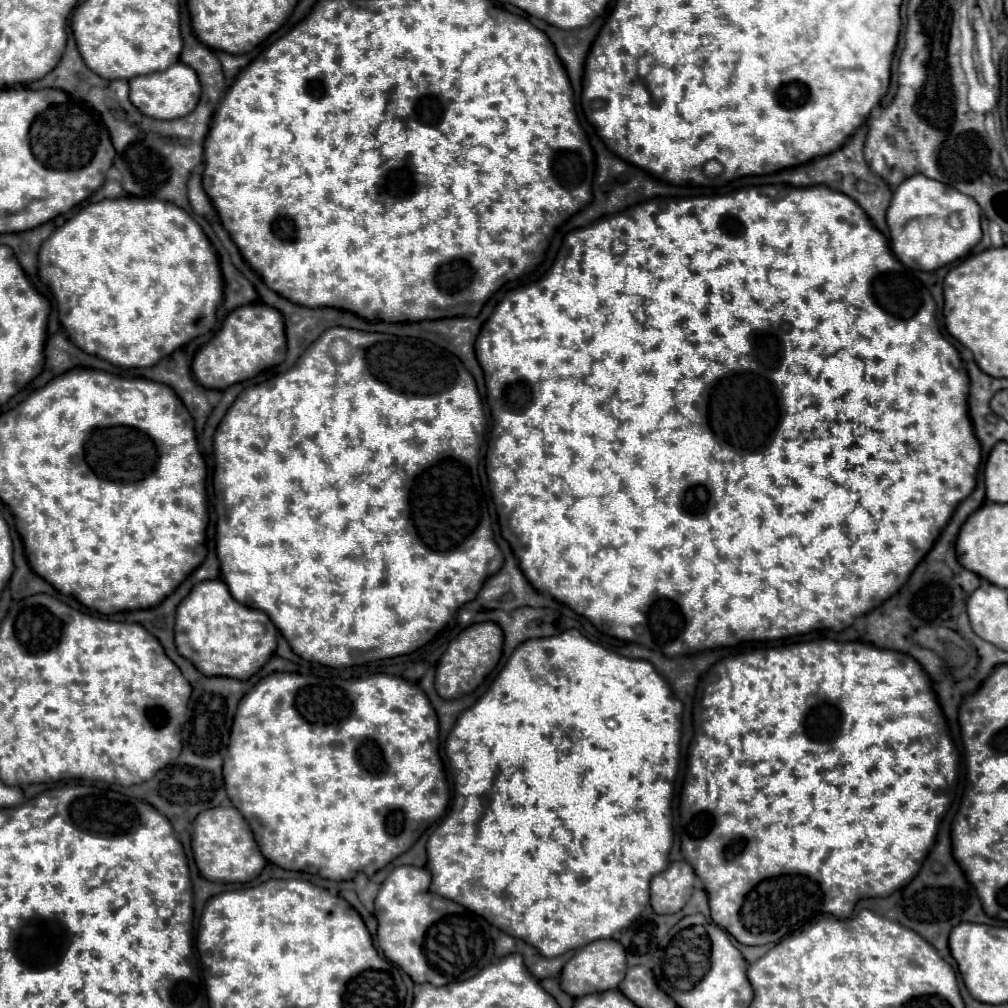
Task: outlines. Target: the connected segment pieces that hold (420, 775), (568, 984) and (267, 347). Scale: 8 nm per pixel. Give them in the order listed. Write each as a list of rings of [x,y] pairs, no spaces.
[[[318,668],[314,674],[296,674],[296,672],[274,672],[260,680],[238,704],[234,714],[234,724],[230,732],[230,744],[224,758],[224,784],[232,804],[244,814],[250,824],[254,838],[260,846],[260,852],[266,860],[296,872],[320,874],[328,880],[352,880],[358,874],[374,876],[394,858],[404,854],[420,834],[432,826],[448,804],[448,786],[442,772],[442,760],[438,754],[438,716],[430,706],[428,696],[412,682],[388,676],[374,674],[368,678],[342,678],[340,670]]]
[[[596,940],[590,942],[588,946],[580,948],[570,962],[562,968],[562,990],[568,992],[570,996],[586,996],[594,992],[604,992],[604,990],[614,990],[626,974],[626,954],[624,946],[616,940]]]
[[[248,304],[240,306],[228,314],[220,332],[196,354],[192,362],[194,378],[204,388],[224,390],[236,382],[254,378],[270,366],[284,362],[286,336],[284,336],[284,316],[280,310],[268,304]]]

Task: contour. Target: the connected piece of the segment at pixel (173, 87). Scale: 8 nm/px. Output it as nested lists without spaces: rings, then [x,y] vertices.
[[[176,62],[168,70],[152,72],[144,76],[136,76],[130,80],[130,100],[134,106],[138,106],[146,116],[160,118],[160,120],[174,120],[190,114],[200,98],[200,80],[194,68],[188,64]]]

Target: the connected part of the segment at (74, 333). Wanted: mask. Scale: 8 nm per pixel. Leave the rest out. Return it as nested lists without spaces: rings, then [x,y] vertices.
[[[136,196],[102,200],[102,202],[86,206],[76,218],[68,220],[48,240],[44,240],[44,244],[38,252],[38,272],[40,272],[40,280],[50,286],[50,290],[58,302],[58,318],[62,322],[62,326],[66,328],[70,340],[84,352],[104,358],[110,364],[120,366],[120,368],[150,368],[156,362],[160,362],[164,356],[170,356],[174,350],[188,344],[190,340],[194,340],[202,334],[208,334],[216,324],[216,310],[218,310],[218,304],[222,302],[222,288],[224,288],[218,256],[216,256],[208,236],[192,220],[192,216],[188,212],[184,212],[182,208],[174,206],[172,202],[158,200],[158,198],[136,198]]]

